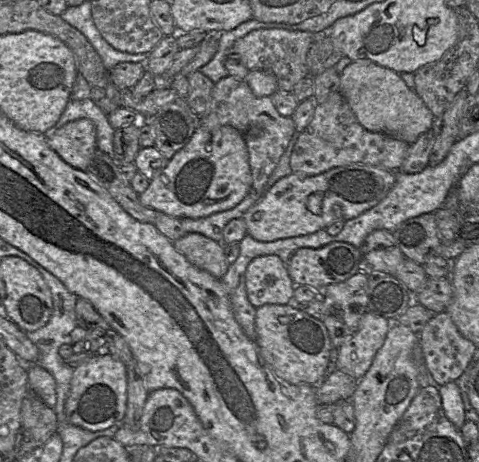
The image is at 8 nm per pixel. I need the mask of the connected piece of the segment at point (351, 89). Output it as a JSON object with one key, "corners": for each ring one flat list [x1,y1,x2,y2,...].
{"corners":[[368,59,352,61,340,74,340,90,359,123,368,131,390,135,414,143,420,135,431,131,434,116,417,93,409,88,400,74]]}

